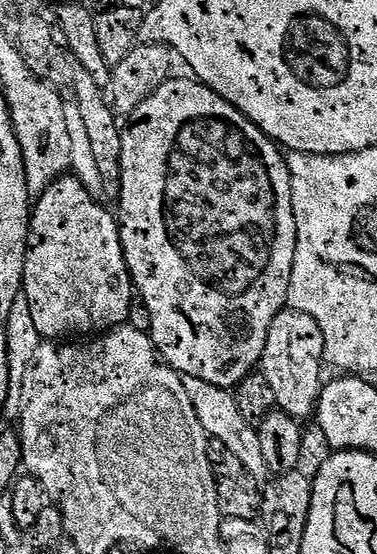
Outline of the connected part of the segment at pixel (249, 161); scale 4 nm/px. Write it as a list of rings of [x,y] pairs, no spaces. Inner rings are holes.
[[[169,78],[165,83],[159,85],[149,97],[147,97],[138,108],[127,117],[127,123],[121,128],[122,136],[122,160],[121,160],[121,194],[119,199],[119,227],[121,229],[121,245],[123,246],[123,254],[125,261],[129,267],[129,273],[133,279],[133,286],[136,295],[145,303],[145,312],[149,315],[149,324],[147,323],[147,331],[153,337],[153,345],[157,348],[157,355],[171,365],[173,369],[180,372],[182,377],[190,376],[191,378],[203,378],[203,382],[211,382],[213,386],[236,389],[237,383],[249,375],[260,365],[261,355],[264,353],[264,346],[267,345],[268,331],[272,328],[272,322],[282,309],[286,307],[289,298],[289,283],[291,282],[291,270],[295,262],[295,242],[297,235],[295,234],[295,214],[291,206],[291,176],[289,174],[289,162],[286,153],[271,139],[265,131],[259,126],[255,126],[255,122],[251,122],[243,115],[235,106],[231,106],[229,100],[223,99],[219,94],[215,94],[212,86],[201,83],[196,78],[188,78],[189,80],[175,80]]]

